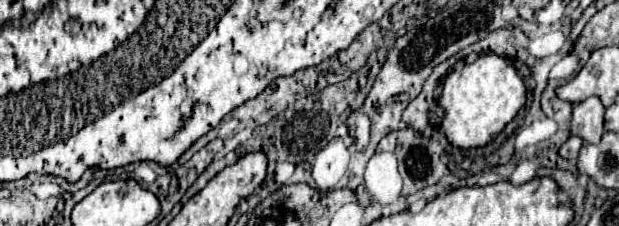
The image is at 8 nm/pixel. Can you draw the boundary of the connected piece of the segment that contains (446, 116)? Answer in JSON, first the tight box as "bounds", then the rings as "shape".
{"bounds":[437,54,527,148],"shape":[[[483,54],[475,62],[465,64],[463,70],[453,70],[445,82],[437,100],[437,114],[441,116],[441,130],[447,140],[457,148],[479,148],[493,142],[503,128],[525,106],[527,90],[505,56]]]}

